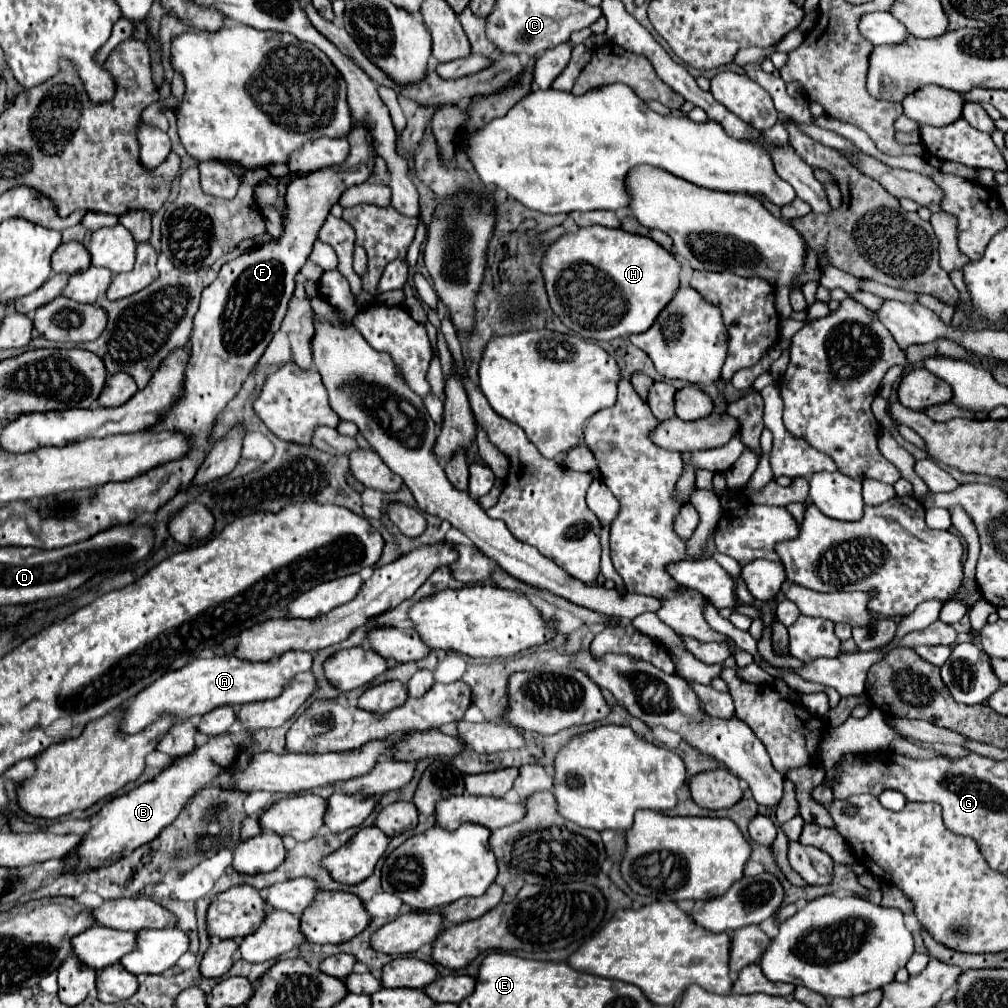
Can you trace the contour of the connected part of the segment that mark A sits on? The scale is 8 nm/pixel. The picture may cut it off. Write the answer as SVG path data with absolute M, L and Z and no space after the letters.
M290 650L282 654L278 660L270 662L242 662L242 658L234 656L214 656L214 658L196 658L186 664L182 670L174 670L158 678L158 682L150 684L142 690L132 702L124 706L122 730L128 734L136 734L146 728L150 722L158 718L162 712L174 714L178 720L190 716L202 716L222 704L238 706L248 702L272 700L282 694L282 690L292 682L292 678L300 672L308 672L312 668L312 654L302 650Z

